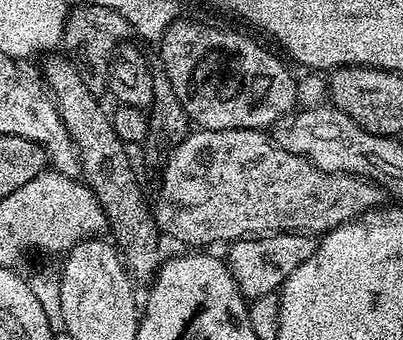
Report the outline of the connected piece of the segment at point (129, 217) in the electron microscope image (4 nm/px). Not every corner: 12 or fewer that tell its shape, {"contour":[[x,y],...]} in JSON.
{"contour":[[60,53],[42,79],[133,284],[151,284],[162,232],[129,148]]}

